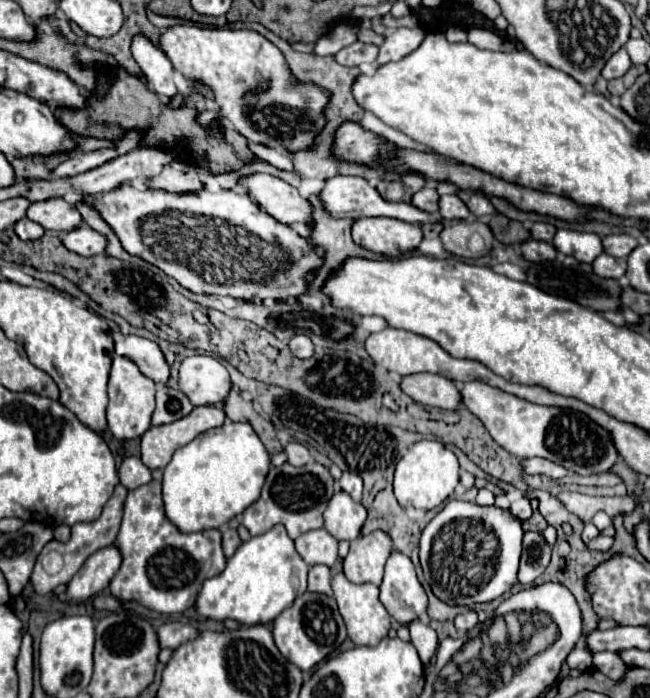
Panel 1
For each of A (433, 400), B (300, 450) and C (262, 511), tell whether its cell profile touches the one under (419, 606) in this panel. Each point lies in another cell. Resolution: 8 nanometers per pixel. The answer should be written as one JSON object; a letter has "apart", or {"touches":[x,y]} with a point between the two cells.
{"A":"apart","B":"apart","C":"apart"}

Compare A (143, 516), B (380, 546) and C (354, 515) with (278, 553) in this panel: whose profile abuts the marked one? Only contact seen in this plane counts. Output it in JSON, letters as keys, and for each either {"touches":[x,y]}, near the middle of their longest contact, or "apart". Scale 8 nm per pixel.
{"A":{"touches":[209,578]},"B":"apart","C":"apart"}

